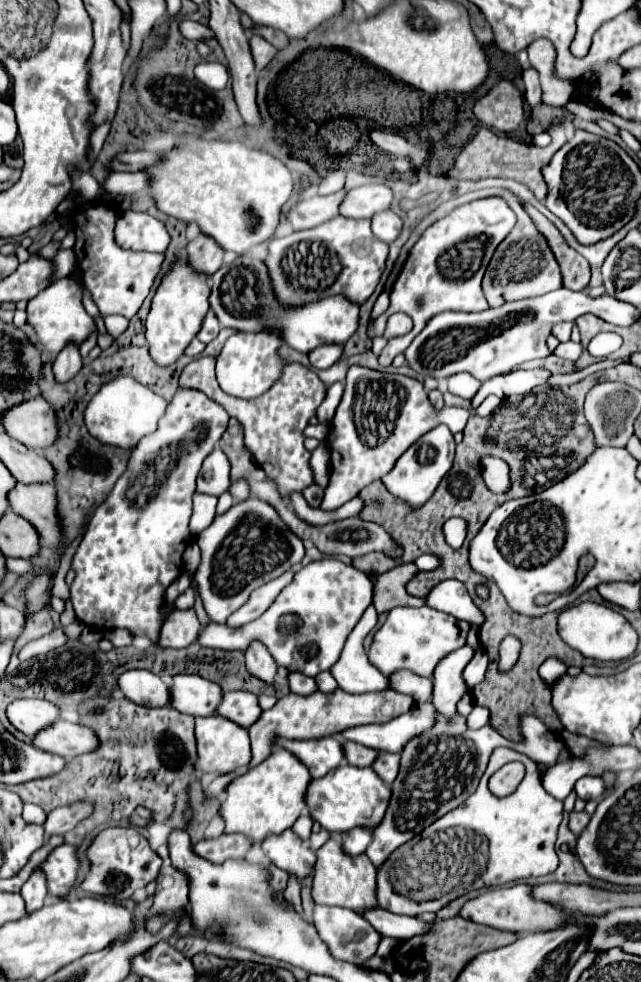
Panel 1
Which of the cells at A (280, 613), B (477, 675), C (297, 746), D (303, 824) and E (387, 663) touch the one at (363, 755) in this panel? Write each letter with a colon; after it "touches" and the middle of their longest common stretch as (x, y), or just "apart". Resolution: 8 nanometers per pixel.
A: apart
B: apart
C: touches (344, 751)
D: apart
E: apart

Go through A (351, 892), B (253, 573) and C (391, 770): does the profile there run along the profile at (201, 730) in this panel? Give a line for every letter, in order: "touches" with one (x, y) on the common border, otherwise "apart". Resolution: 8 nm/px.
A: apart
B: apart
C: apart

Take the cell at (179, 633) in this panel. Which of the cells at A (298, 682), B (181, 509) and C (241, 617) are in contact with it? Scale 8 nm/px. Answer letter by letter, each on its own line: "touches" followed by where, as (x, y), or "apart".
A: apart
B: touches (159, 629)
C: apart

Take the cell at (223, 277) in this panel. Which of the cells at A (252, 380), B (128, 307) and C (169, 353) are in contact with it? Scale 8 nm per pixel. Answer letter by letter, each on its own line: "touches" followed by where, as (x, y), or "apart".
A: touches (262, 332)
B: apart
C: touches (209, 293)

